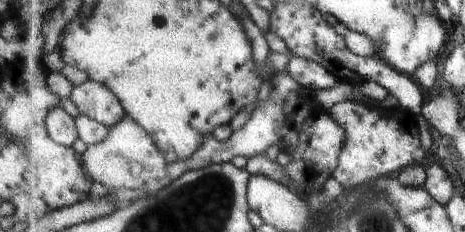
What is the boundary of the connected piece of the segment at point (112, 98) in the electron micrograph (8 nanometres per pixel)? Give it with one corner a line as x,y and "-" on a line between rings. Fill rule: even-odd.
89,79
89,82
67,88
81,115
93,117
109,127
117,126
128,115
121,99
106,84

